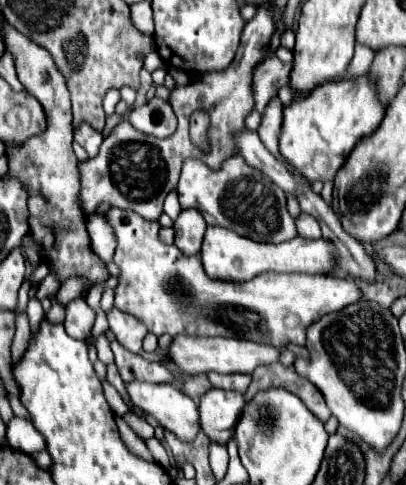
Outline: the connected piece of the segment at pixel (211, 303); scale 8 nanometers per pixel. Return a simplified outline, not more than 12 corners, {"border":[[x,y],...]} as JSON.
{"border":[[108,211],[114,305],[154,335],[280,349],[362,299],[354,281],[210,279],[158,221]]}

